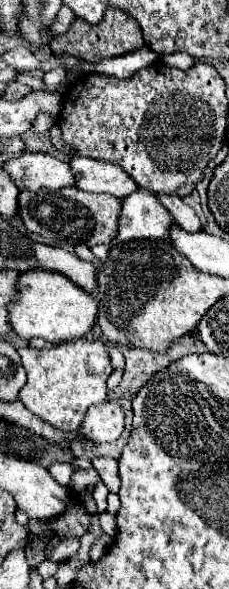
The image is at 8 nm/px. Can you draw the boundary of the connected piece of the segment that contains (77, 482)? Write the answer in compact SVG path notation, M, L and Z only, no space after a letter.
M89 468L89 470L77 470L75 474L73 474L73 478L71 478L71 482L69 482L69 490L73 492L73 494L81 494L85 488L91 488L91 486L95 486L99 482L99 474L93 470L93 468Z

